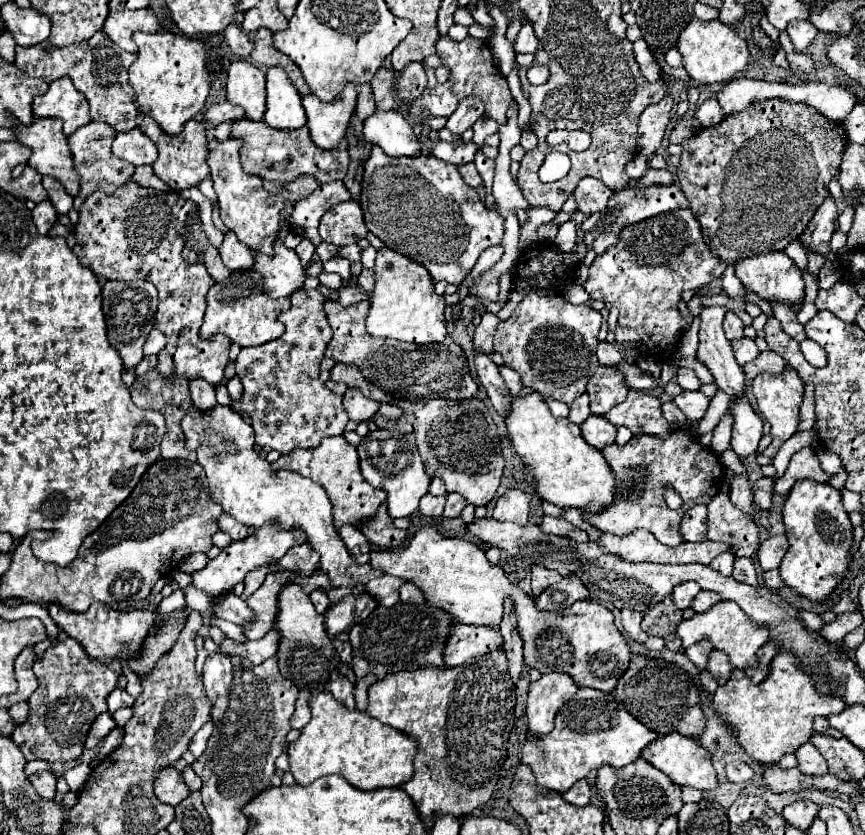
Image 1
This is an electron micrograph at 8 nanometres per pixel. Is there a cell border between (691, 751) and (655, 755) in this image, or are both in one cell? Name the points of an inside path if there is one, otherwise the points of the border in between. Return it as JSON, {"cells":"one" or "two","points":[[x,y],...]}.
{"cells":"one","points":[[672,751]]}

